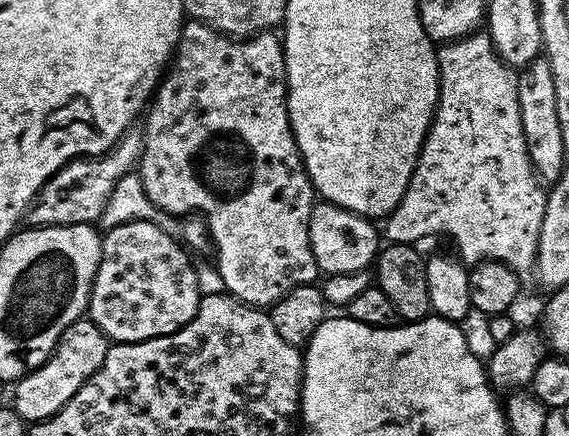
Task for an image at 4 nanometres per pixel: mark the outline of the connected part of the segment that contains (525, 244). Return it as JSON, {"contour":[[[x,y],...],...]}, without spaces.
{"contour":[[[475,32],[466,38],[457,38],[437,47],[438,55],[438,105],[434,108],[434,120],[426,131],[426,139],[422,141],[422,151],[418,153],[418,163],[414,166],[414,174],[410,178],[408,188],[400,200],[400,204],[385,219],[384,238],[387,243],[405,242],[407,244],[421,243],[425,234],[447,234],[454,238],[458,245],[457,257],[463,263],[496,261],[525,276],[534,270],[534,262],[538,259],[538,241],[540,240],[540,224],[544,224],[544,208],[546,207],[547,191],[530,163],[528,148],[524,140],[524,128],[520,124],[520,100],[518,99],[519,75],[503,62],[502,57],[494,51],[494,45],[489,33]]]}

